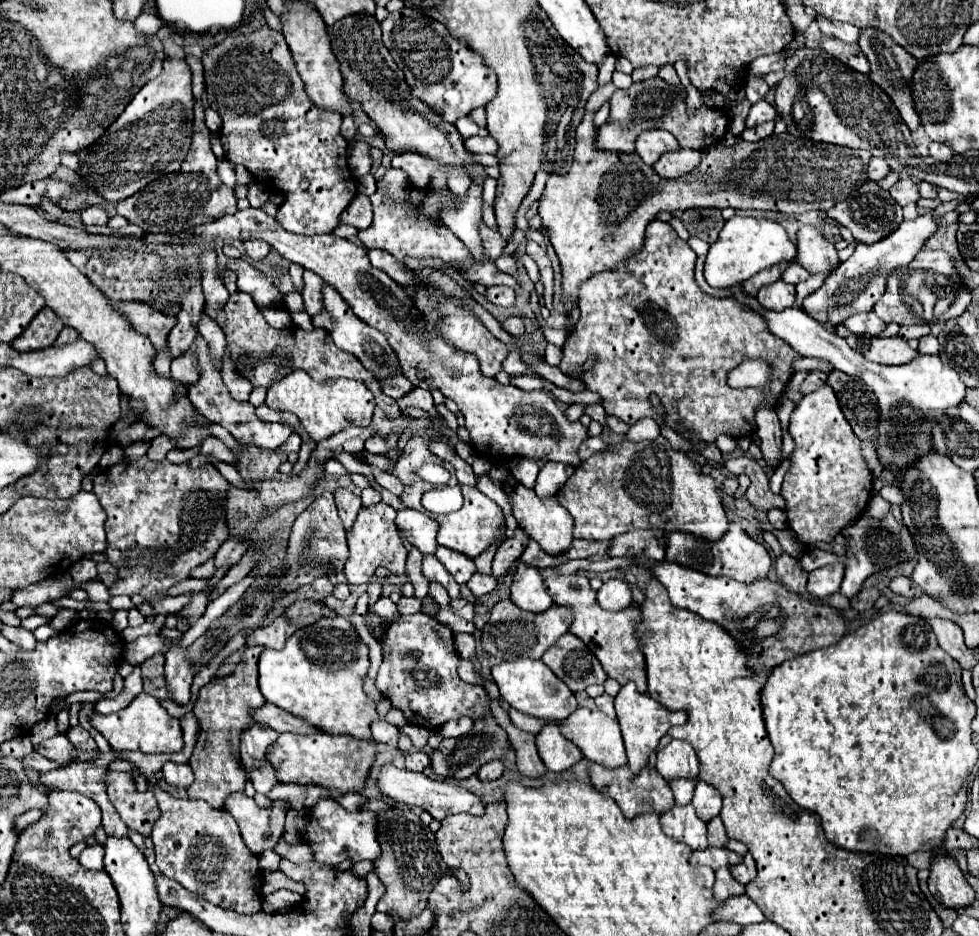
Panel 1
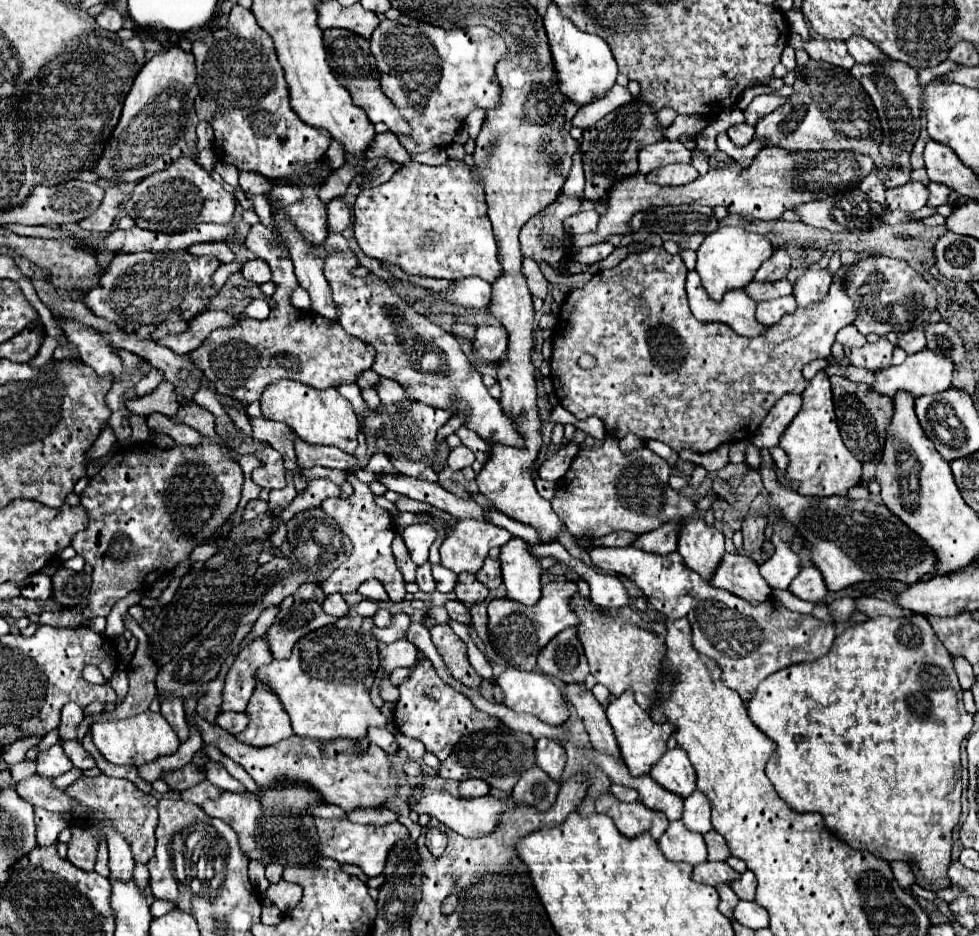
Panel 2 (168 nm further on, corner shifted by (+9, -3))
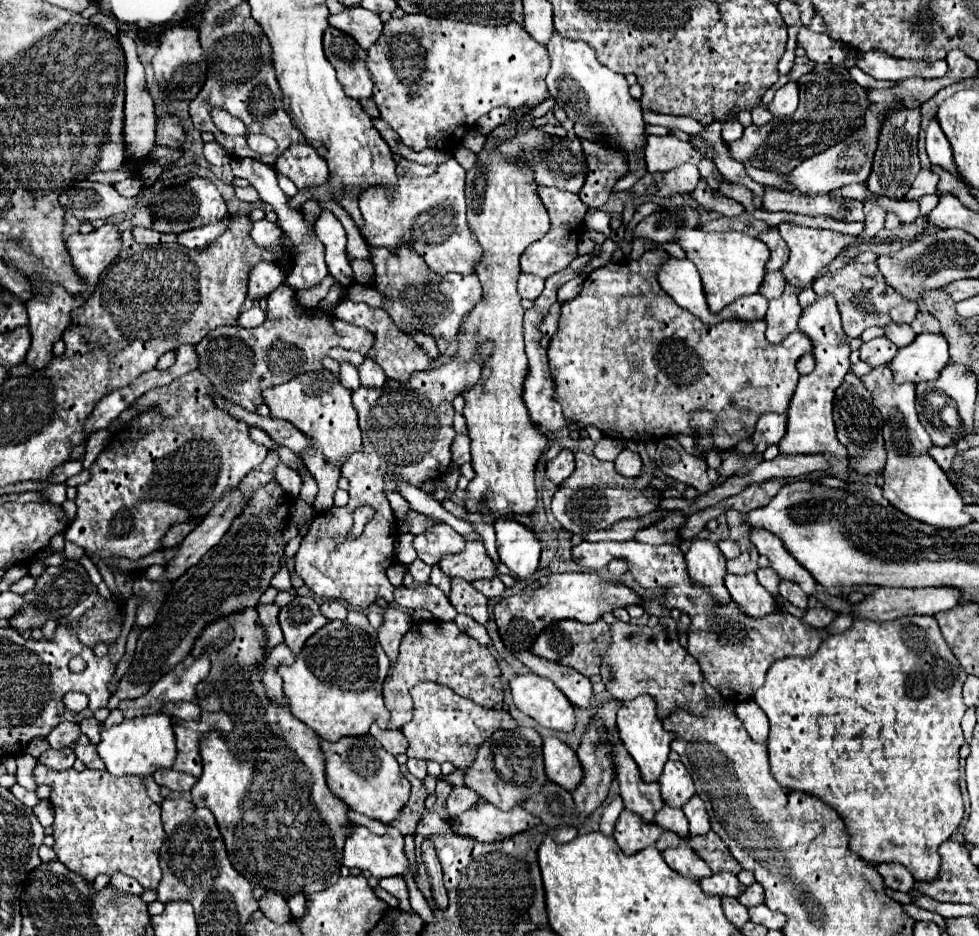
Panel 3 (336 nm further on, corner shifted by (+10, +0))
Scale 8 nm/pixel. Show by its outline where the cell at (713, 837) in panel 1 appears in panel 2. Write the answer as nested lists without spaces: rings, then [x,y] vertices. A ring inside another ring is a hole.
[[[709,830],[705,834],[705,844],[707,844],[707,850],[709,850],[709,860],[711,862],[725,862],[731,856],[731,852],[727,848],[727,842],[715,830]]]

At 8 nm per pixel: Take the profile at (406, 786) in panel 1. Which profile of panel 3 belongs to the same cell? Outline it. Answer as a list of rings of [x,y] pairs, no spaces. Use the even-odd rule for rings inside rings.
[[[488,801],[476,803],[472,809],[464,811],[460,817],[450,819],[450,825],[456,829],[456,833],[468,835],[484,843],[512,837],[538,823],[540,821],[534,815],[524,813],[520,805],[512,807],[510,811],[502,811]]]

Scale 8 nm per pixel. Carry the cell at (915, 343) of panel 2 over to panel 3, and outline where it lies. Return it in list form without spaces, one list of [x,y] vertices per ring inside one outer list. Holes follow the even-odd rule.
[[[890,323],[890,325],[886,325],[884,327],[884,335],[896,345],[896,347],[906,347],[906,345],[910,345],[914,339],[916,339],[916,333],[912,331],[912,327],[910,325],[896,325],[896,323]]]

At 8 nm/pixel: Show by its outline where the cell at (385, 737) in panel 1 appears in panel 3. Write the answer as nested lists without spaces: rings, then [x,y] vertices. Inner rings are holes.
[[[372,725],[370,727],[370,735],[382,743],[382,747],[392,753],[392,755],[400,755],[400,753],[406,753],[408,749],[408,741],[406,737],[400,733],[400,731],[390,731],[390,729],[380,729],[378,725]]]

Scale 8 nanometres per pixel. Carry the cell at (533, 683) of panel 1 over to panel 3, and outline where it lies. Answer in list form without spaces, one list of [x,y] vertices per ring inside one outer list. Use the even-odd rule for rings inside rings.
[[[534,673],[516,675],[510,681],[514,705],[536,723],[556,731],[574,729],[574,707],[550,681]]]

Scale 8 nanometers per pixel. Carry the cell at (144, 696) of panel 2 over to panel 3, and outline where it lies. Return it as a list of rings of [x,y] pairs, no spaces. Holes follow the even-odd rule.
[[[146,775],[146,777],[142,777],[142,779],[144,779],[144,783],[146,783],[148,795],[150,795],[156,803],[162,803],[164,799],[162,799],[162,795],[160,795],[160,787],[158,787],[158,783],[152,779],[152,775]]]

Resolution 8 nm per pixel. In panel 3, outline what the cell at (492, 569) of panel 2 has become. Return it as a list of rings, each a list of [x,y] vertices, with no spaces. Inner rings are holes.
[[[494,577],[494,581],[474,581],[472,585],[474,585],[476,591],[480,591],[482,595],[486,595],[488,599],[500,597],[504,593],[504,589],[506,589],[504,583],[498,577]]]

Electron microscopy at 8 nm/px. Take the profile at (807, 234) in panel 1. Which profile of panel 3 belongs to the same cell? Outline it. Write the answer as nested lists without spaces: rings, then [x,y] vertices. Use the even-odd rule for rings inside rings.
[[[826,293],[824,297],[816,297],[816,301],[802,309],[798,329],[806,333],[814,343],[814,359],[816,369],[808,375],[802,375],[796,387],[796,393],[788,407],[788,427],[786,435],[778,443],[780,453],[786,455],[832,455],[836,457],[836,463],[832,469],[828,469],[830,475],[836,475],[840,479],[848,479],[848,457],[844,445],[836,439],[836,427],[832,421],[832,399],[834,391],[840,387],[844,375],[850,371],[850,345],[846,341],[840,313],[836,309],[836,299],[832,293]]]

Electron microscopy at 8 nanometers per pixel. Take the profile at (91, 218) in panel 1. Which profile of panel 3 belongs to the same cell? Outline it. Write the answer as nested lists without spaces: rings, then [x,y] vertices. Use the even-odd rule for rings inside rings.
[[[132,177],[132,179],[124,179],[124,181],[118,181],[114,183],[114,189],[122,195],[122,197],[136,197],[142,189],[142,181],[138,177]]]

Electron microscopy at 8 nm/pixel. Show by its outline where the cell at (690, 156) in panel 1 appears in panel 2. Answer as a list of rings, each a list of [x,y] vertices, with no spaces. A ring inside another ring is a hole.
[[[669,164],[647,174],[647,180],[659,186],[683,186],[699,178],[699,172],[691,164]]]

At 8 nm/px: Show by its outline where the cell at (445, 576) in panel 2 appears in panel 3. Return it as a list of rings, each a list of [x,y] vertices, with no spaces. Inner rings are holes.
[[[436,585],[420,587],[398,587],[394,591],[396,603],[408,609],[428,609],[438,621],[454,621],[456,609],[450,605],[448,597]]]

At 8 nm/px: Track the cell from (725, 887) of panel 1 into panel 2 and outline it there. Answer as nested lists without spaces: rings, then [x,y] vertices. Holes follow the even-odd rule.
[[[721,884],[721,886],[717,886],[717,892],[719,892],[719,898],[721,898],[721,902],[719,902],[719,910],[721,910],[721,914],[727,916],[729,920],[733,920],[733,910],[735,910],[735,906],[737,906],[737,902],[739,902],[737,894],[731,890],[729,884]]]

